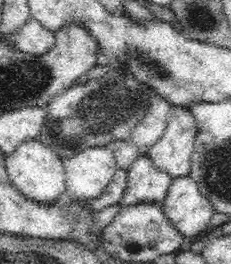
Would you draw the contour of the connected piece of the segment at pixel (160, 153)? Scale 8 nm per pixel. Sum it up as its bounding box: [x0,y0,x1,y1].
[146,104,198,177]

